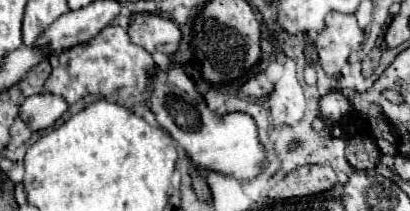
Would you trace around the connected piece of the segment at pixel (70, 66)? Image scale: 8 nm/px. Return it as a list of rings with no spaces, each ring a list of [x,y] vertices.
[[[105,26],[87,44],[67,48],[59,54],[59,66],[53,68],[53,72],[49,74],[45,82],[45,92],[59,94],[69,104],[75,104],[89,94],[99,94],[107,102],[115,102],[131,110],[135,104],[147,104],[145,94],[151,86],[151,76],[155,68],[157,64],[153,62],[153,56],[145,48],[133,44],[125,28]]]

